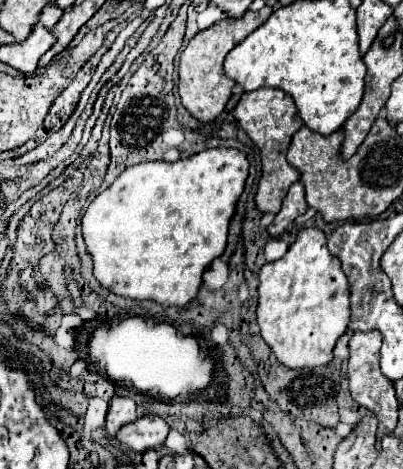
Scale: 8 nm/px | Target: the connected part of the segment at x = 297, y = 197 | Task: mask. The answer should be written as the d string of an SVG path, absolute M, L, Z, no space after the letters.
M295 182L291 188L289 188L289 194L285 196L283 200L283 206L279 210L279 214L275 216L275 220L269 224L267 232L273 236L273 238L279 238L289 224L295 222L297 216L305 214L307 210L307 202L305 202L305 188L301 182Z

